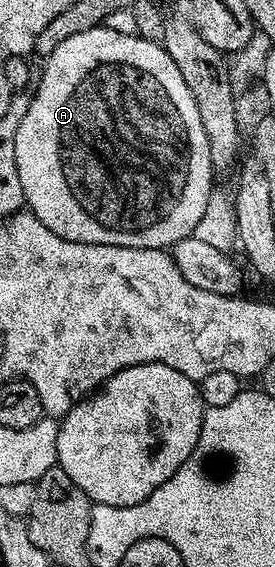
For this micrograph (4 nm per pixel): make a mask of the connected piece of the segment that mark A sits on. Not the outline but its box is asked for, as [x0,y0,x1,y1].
[16,27,216,249]

